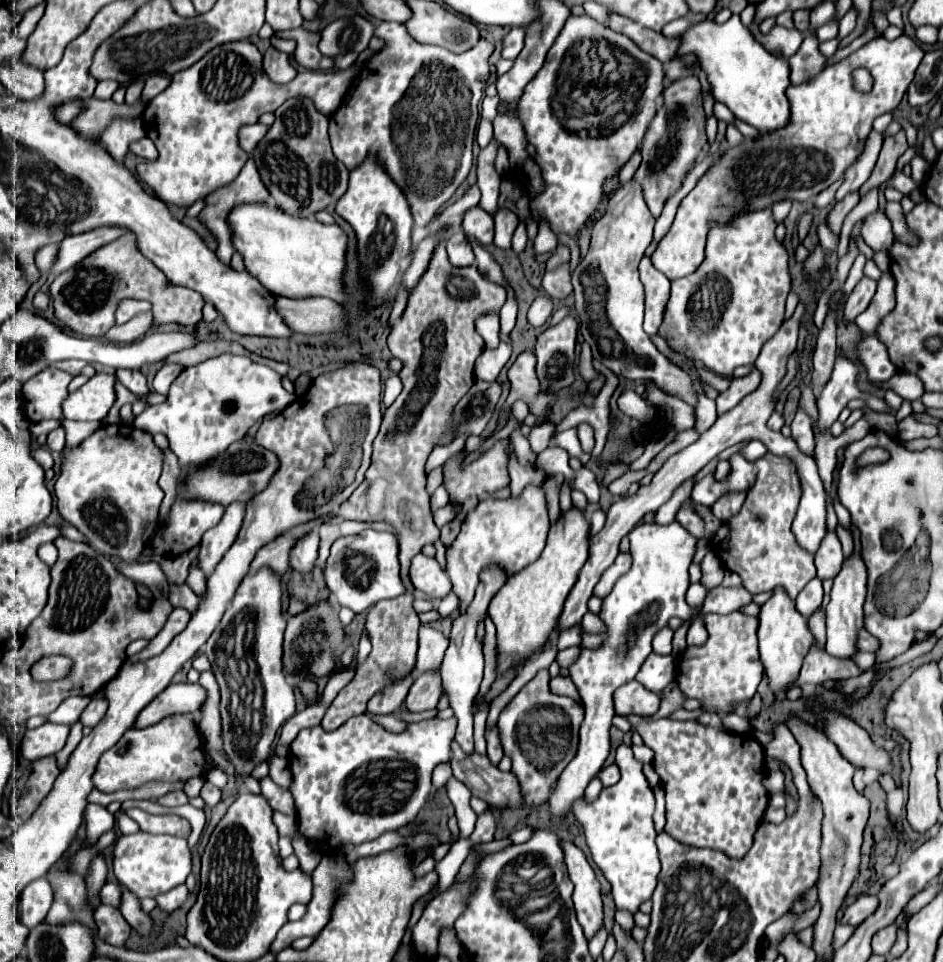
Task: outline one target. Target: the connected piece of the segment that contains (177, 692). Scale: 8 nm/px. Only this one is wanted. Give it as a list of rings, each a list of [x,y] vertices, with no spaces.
[[[169,684],[155,700],[151,700],[137,716],[135,728],[157,724],[167,714],[197,712],[205,700],[205,690],[199,684]]]

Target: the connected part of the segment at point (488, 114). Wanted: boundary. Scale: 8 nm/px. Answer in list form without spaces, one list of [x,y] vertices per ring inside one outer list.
[[[485,96],[483,98],[483,110],[481,110],[481,116],[483,118],[495,118],[497,116],[497,104],[499,104],[499,98],[497,96],[493,96],[493,98],[489,98],[489,96]]]

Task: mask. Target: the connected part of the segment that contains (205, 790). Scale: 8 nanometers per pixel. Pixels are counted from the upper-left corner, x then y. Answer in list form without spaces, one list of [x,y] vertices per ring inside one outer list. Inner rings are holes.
[[[205,782],[201,788],[201,798],[207,802],[207,806],[215,806],[221,800],[221,790],[217,786],[211,786],[211,782]]]

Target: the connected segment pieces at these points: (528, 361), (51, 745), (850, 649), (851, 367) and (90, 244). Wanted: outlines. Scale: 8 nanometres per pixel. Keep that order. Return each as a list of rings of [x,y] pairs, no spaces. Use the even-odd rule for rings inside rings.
[[[523,350],[515,364],[509,368],[509,382],[511,382],[511,392],[509,398],[505,402],[507,408],[511,408],[511,404],[517,398],[523,398],[529,406],[529,410],[533,414],[543,414],[543,410],[547,408],[547,404],[555,398],[547,398],[547,394],[539,394],[539,380],[535,378],[535,350]]]
[[[53,722],[27,730],[21,740],[19,752],[25,760],[39,760],[45,756],[53,756],[65,746],[65,742],[69,738],[69,730],[71,730],[71,726],[53,724]]]
[[[853,554],[833,580],[831,602],[827,604],[827,652],[835,658],[853,658],[857,648],[857,634],[863,628],[863,604],[867,594],[867,568],[859,554]]]
[[[839,354],[835,360],[833,374],[819,394],[819,428],[829,428],[849,400],[861,398],[861,390],[857,386],[861,374],[861,364],[855,358]]]
[[[101,226],[83,234],[77,234],[73,238],[65,238],[59,244],[59,256],[57,262],[53,266],[55,274],[61,274],[65,270],[69,270],[71,266],[75,266],[79,260],[87,258],[87,254],[95,252],[97,248],[109,244],[111,240],[127,234],[127,228],[119,228],[119,226]]]

